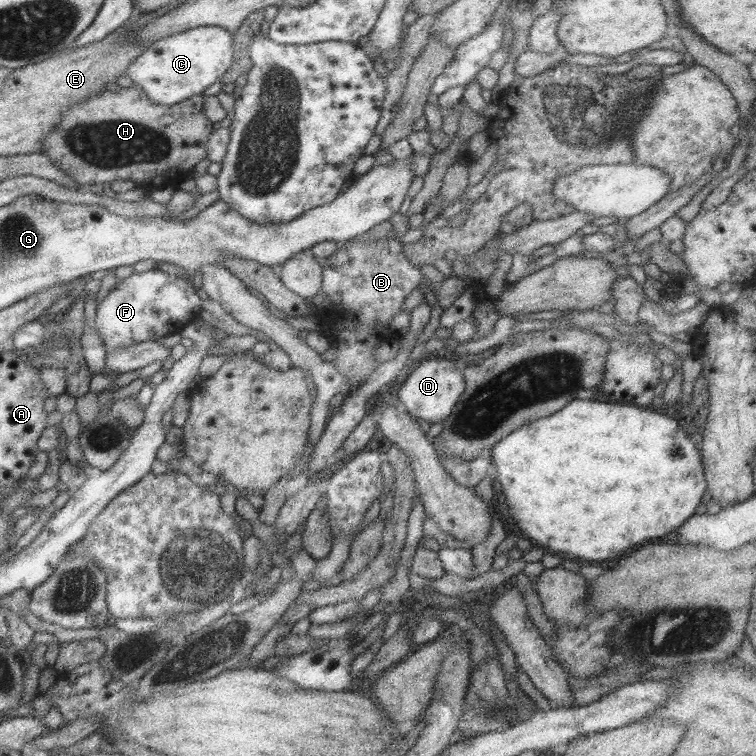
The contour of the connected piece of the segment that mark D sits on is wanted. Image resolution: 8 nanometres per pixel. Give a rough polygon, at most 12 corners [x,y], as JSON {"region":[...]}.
{"region":[[424,356],[396,392],[429,425],[452,413],[464,392],[455,362]]}

